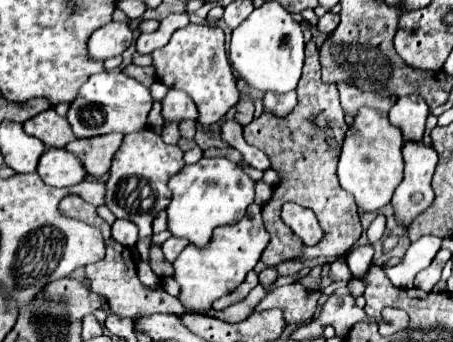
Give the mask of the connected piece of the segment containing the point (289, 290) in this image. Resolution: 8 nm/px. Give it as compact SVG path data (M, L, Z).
M294 282L290 286L270 290L266 294L266 298L256 306L256 312L280 308L284 312L284 320L288 324L299 325L311 320L322 294L324 294L322 290L306 292L306 288L302 284Z

